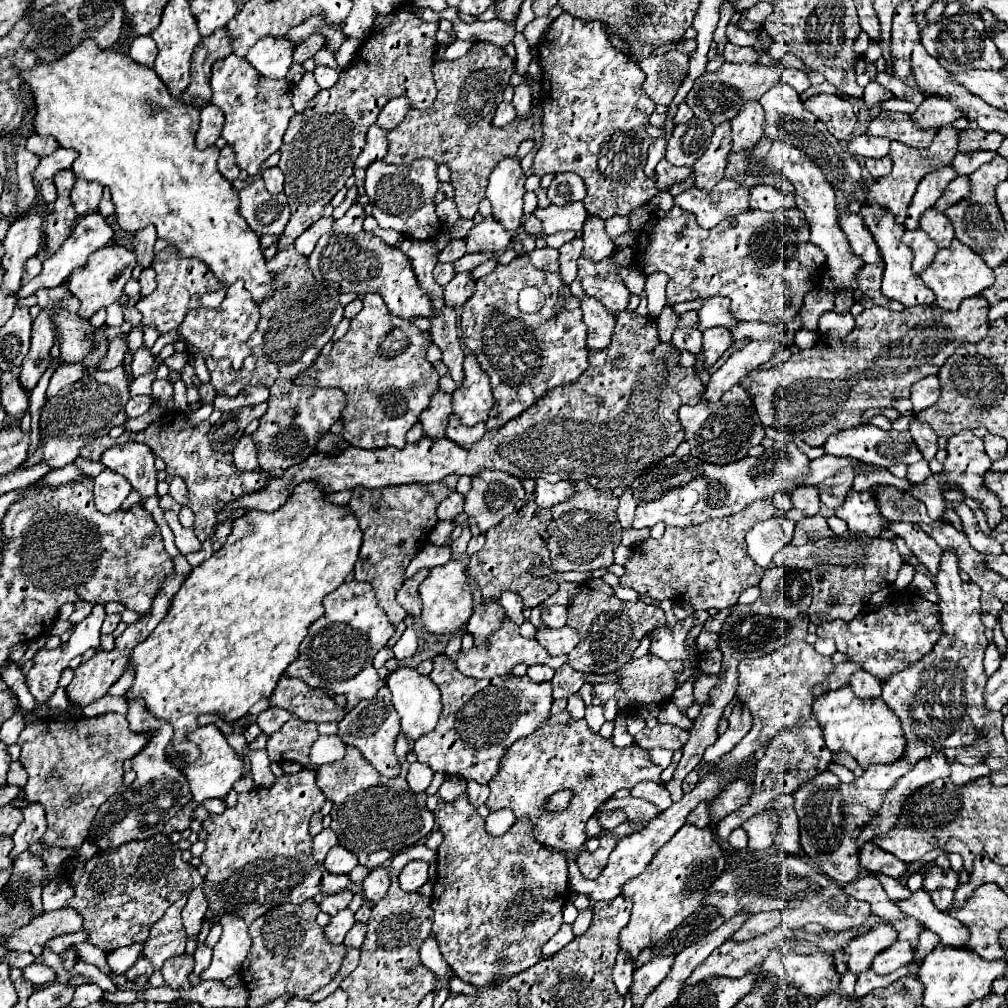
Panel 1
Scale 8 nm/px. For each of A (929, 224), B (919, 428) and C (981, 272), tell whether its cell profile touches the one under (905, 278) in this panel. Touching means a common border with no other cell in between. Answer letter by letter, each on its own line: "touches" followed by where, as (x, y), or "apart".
A: apart
B: apart
C: touches (928, 288)

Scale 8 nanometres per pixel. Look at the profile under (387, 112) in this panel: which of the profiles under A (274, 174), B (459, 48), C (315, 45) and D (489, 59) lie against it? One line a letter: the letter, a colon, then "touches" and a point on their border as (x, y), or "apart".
A: apart
B: apart
C: apart
D: touches (401, 121)

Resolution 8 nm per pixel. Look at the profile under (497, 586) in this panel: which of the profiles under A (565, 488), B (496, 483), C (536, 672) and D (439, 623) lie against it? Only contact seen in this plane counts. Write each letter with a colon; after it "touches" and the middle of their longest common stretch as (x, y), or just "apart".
A: touches (537, 505)
B: touches (506, 514)
C: apart
D: touches (467, 575)

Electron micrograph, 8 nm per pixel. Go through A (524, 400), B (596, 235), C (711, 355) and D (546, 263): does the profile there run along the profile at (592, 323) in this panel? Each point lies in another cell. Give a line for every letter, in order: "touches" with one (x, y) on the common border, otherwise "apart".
A: touches (584, 324)
B: apart
C: apart
D: apart

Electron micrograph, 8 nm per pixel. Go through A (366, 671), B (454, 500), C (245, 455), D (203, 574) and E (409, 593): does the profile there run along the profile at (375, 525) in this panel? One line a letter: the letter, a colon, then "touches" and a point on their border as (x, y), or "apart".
A: touches (376, 601)
B: touches (441, 502)
C: apart
D: touches (360, 529)
E: touches (396, 598)

